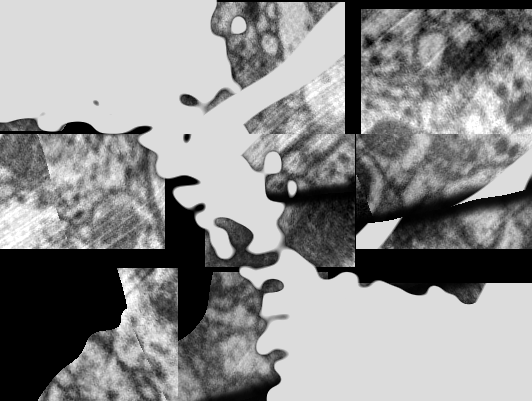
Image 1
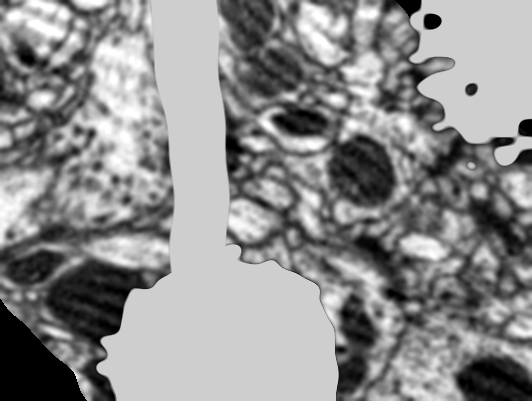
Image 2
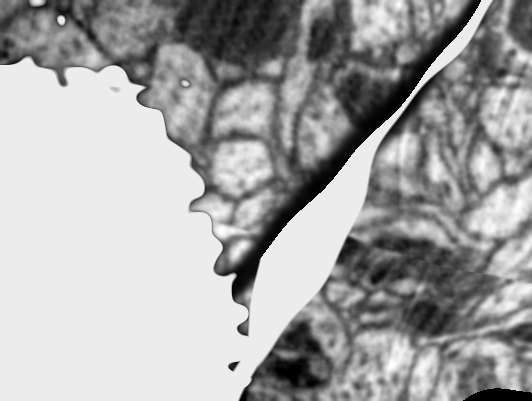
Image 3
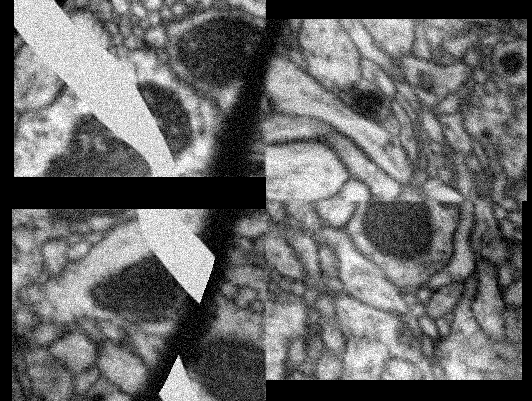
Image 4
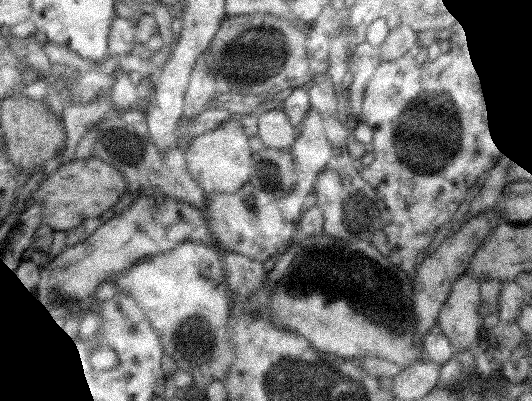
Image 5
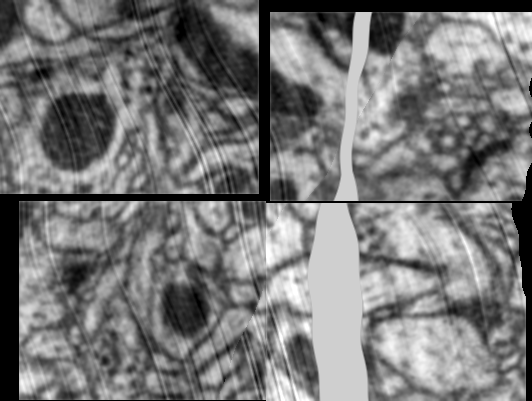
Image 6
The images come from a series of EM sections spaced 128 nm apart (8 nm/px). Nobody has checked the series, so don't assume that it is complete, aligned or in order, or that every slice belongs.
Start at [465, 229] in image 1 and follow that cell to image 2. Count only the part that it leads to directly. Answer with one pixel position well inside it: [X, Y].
[244, 219]

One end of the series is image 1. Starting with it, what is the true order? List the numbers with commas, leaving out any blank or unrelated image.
1, 2, 3, 4, 5, 6

